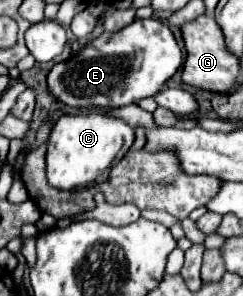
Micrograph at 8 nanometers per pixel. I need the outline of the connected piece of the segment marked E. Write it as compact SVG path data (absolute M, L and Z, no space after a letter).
M135 19L115 33L103 33L89 41L79 53L57 63L47 75L49 95L75 109L113 109L139 103L161 91L179 69L183 57L177 39L163 21Z

